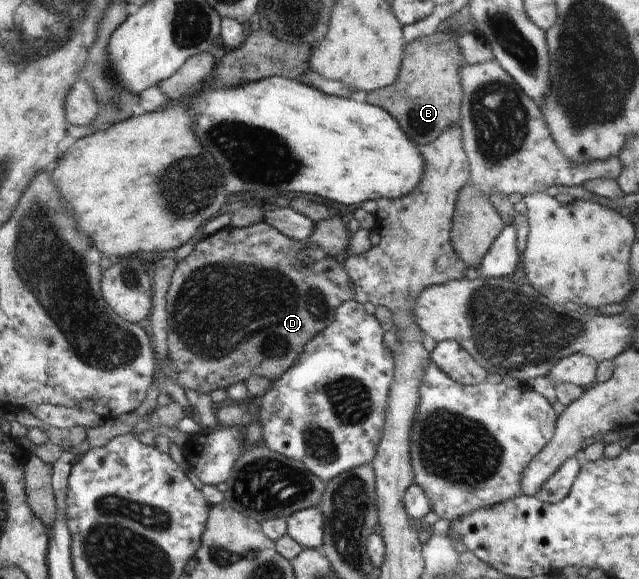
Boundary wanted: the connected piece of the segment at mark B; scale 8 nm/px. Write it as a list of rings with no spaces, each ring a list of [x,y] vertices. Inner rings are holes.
[[[438,28],[428,37],[405,44],[395,82],[364,94],[364,102],[386,110],[413,144],[429,144],[461,118],[458,72],[466,61],[458,46],[459,36],[450,29]]]

